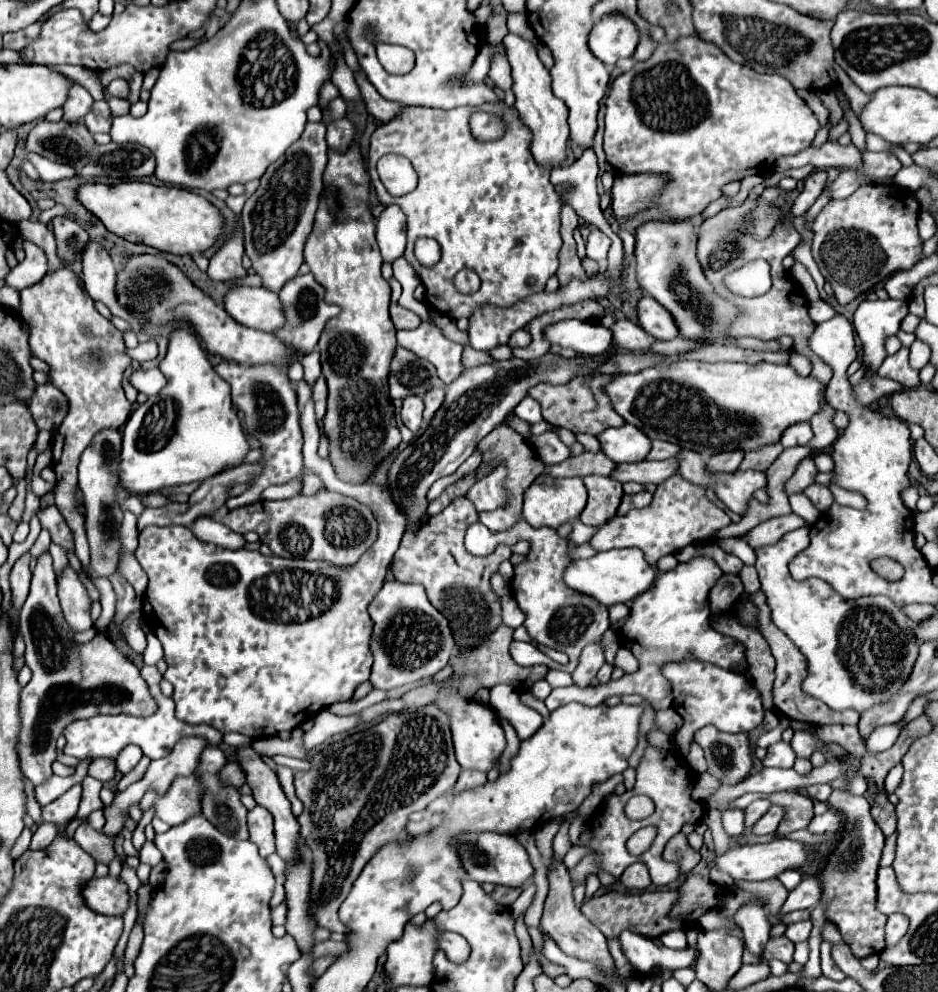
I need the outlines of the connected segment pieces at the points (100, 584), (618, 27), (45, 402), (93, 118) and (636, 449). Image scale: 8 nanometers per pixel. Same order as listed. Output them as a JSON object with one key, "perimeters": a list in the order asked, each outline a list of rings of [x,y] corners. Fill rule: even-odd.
{"perimeters":[[[[94,579],[92,583],[100,589],[100,595],[102,595],[102,599],[100,599],[100,603],[102,603],[102,615],[100,615],[100,619],[94,623],[96,629],[102,631],[102,629],[108,627],[108,623],[112,621],[112,617],[114,617],[114,613],[116,613],[116,593],[114,593],[112,583],[110,583],[108,579]]],[[[614,11],[594,21],[588,33],[588,47],[604,65],[614,65],[622,57],[632,57],[638,45],[638,27],[626,15]]],[[[46,383],[34,389],[34,395],[30,397],[30,411],[34,415],[36,427],[40,431],[46,429],[52,433],[58,423],[62,423],[62,419],[66,417],[68,403],[62,391],[58,391],[52,383]]],[[[94,101],[90,113],[84,119],[84,125],[88,127],[90,133],[108,133],[112,127],[112,113],[108,103],[102,101]]],[[[626,423],[618,429],[608,429],[598,435],[602,451],[608,457],[646,457],[652,449],[652,441],[644,431]]]]}

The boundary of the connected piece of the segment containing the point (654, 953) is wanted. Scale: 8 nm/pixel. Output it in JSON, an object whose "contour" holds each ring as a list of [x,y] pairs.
{"contour":[[[622,931],[620,945],[622,945],[624,957],[628,959],[636,975],[652,975],[662,969],[674,971],[680,967],[692,967],[698,957],[696,945],[684,947],[684,949],[668,949],[632,931]]]}

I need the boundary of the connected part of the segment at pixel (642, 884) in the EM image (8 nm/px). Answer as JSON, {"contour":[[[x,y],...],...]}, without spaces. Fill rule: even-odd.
{"contour":[[[634,863],[630,865],[622,877],[620,877],[622,885],[626,889],[648,889],[652,885],[650,881],[650,873],[648,873],[648,867],[644,863]]]}

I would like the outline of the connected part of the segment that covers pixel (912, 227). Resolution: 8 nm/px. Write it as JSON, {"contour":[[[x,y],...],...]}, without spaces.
{"contour":[[[868,185],[854,191],[848,199],[830,201],[814,221],[814,239],[812,239],[812,257],[820,267],[824,279],[834,287],[836,301],[840,305],[848,305],[858,295],[878,287],[896,271],[904,271],[914,267],[922,259],[922,239],[918,235],[918,213],[920,203],[916,201],[910,189],[900,185]]]}

